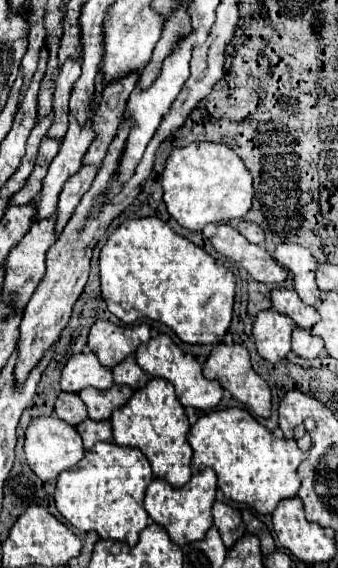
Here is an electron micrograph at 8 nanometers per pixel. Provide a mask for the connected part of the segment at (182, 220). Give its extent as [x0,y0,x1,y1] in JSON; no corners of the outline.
[161,141,253,231]

